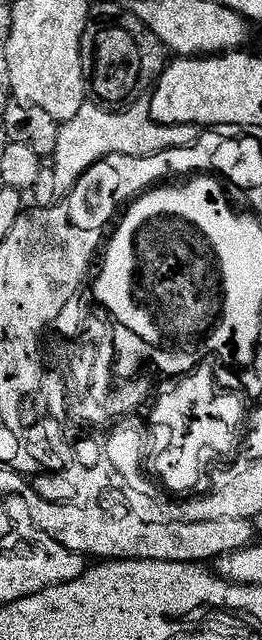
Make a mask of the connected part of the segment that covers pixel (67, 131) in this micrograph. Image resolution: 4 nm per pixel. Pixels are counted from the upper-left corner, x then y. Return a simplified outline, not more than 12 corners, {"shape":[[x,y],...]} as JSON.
{"shape":[[142,100],[87,104],[61,123],[59,195],[113,154],[141,160],[198,141],[152,120]]}

